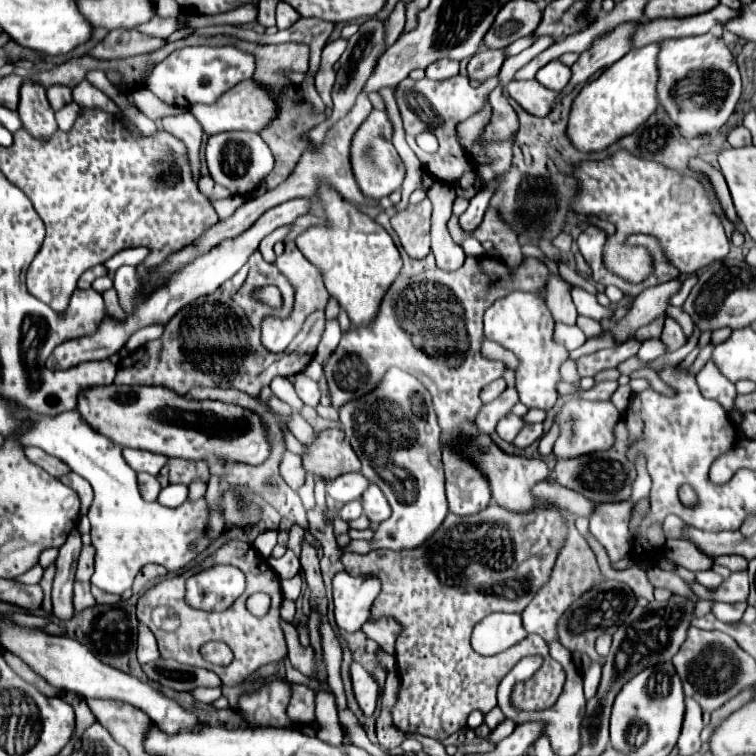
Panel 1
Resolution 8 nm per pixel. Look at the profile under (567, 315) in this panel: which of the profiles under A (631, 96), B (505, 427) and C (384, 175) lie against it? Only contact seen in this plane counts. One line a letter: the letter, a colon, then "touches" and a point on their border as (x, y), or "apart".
A: apart
B: apart
C: apart

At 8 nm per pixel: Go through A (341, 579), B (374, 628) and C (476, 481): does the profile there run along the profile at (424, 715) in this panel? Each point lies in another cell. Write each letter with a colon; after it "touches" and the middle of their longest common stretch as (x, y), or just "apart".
A: touches (364, 577)
B: touches (396, 622)
C: touches (468, 515)

